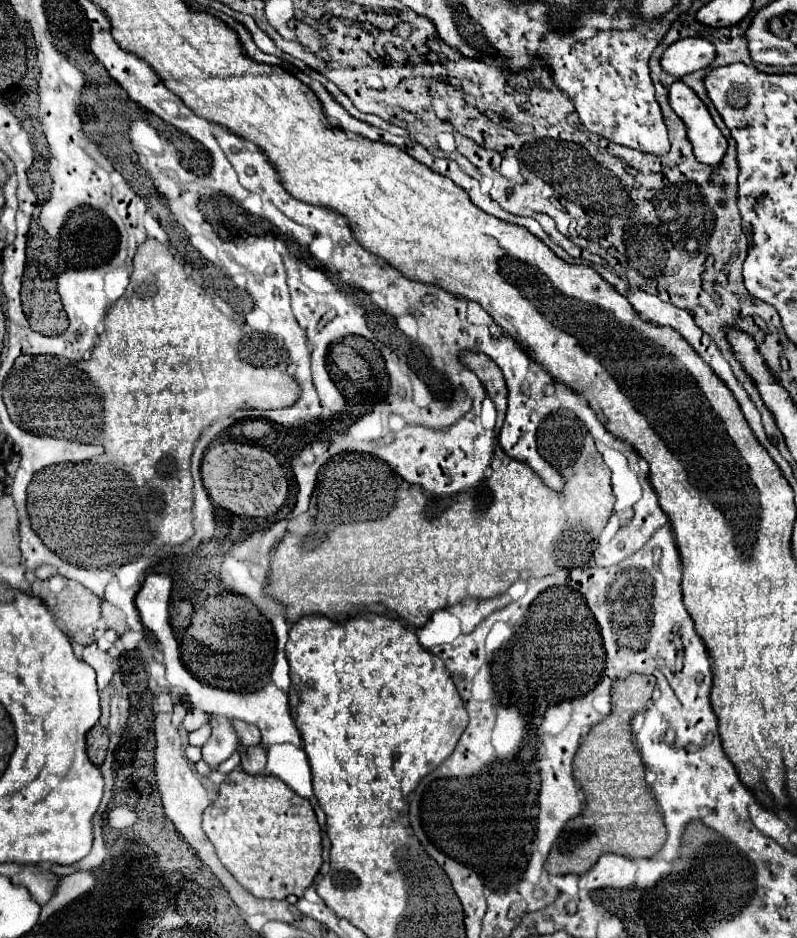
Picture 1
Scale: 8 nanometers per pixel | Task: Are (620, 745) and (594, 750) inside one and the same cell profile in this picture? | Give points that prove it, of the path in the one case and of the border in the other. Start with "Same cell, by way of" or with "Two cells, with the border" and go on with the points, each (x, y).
Same cell, by way of (606, 741)

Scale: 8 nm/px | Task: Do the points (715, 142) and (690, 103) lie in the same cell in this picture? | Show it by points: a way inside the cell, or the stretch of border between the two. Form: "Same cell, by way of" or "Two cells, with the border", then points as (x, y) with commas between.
Same cell, by way of (711, 133), (694, 114)

